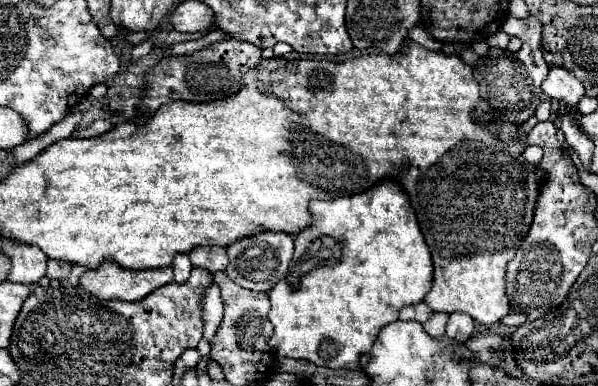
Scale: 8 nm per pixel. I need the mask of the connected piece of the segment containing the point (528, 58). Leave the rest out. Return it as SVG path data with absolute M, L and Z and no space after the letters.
M529 16L525 20L509 18L503 30L511 36L519 36L523 46L519 52L507 52L499 48L489 48L489 54L473 66L475 80L481 86L481 96L497 110L501 110L513 122L525 122L535 114L537 104L543 98L541 82L547 78L547 62L541 54L541 24L537 18Z

